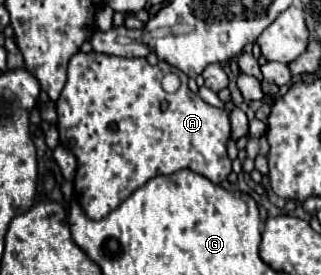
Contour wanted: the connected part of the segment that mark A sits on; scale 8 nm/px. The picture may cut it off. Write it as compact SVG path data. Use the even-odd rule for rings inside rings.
M95 51L75 53L69 61L67 83L57 99L57 117L59 141L77 157L75 197L89 219L103 219L133 191L157 175L191 169L213 183L221 183L231 173L231 159L227 157L231 125L227 121L227 111L211 107L197 93L189 91L187 75L163 61L149 65L147 59L123 59ZM167 73L175 73L181 79L181 87L175 93L165 93L161 87L161 79Z

